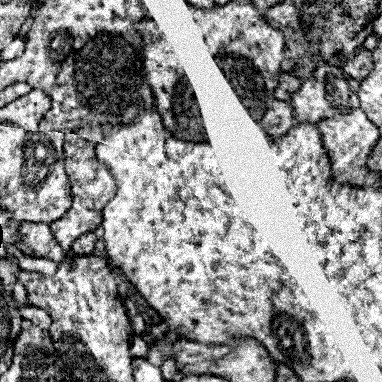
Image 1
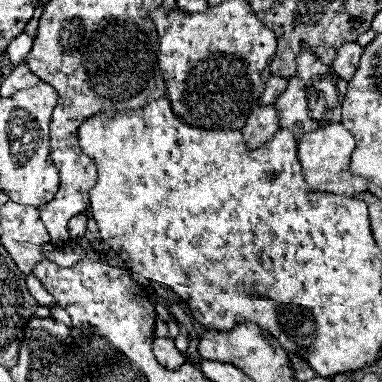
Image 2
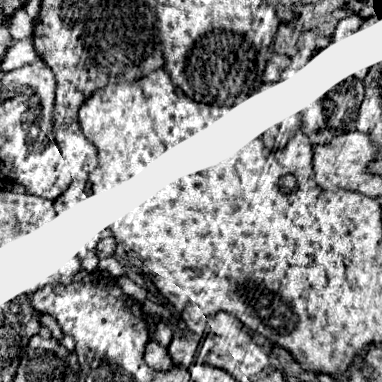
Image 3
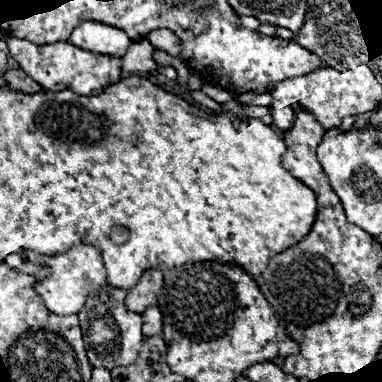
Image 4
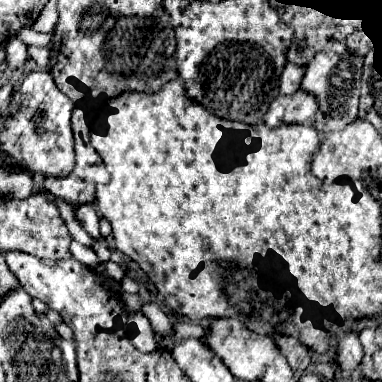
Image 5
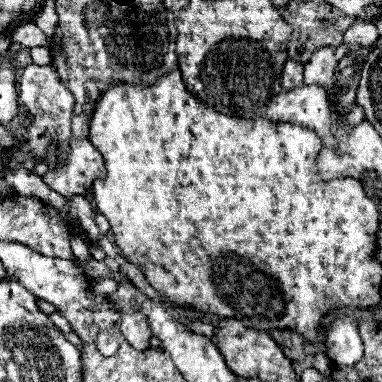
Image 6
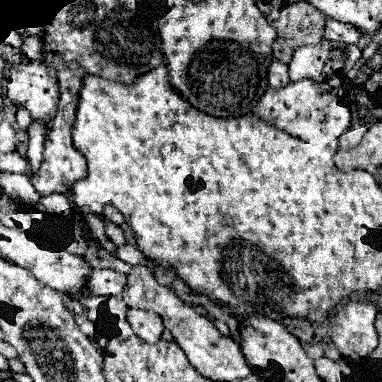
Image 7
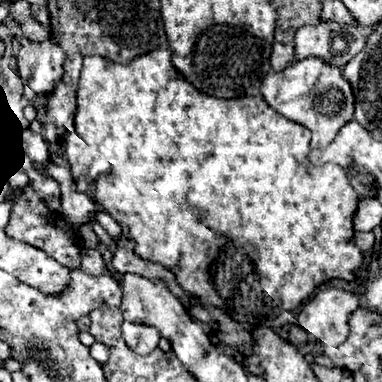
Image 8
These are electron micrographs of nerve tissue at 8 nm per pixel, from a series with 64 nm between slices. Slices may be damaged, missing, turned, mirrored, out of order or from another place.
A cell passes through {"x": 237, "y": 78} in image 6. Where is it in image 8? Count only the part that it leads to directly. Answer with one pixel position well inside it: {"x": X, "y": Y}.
{"x": 221, "y": 32}

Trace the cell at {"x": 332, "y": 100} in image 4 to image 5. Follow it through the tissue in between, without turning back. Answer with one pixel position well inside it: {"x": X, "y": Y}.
{"x": 33, "y": 225}

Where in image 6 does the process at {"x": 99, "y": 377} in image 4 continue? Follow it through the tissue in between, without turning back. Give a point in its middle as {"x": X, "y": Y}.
{"x": 365, "y": 33}

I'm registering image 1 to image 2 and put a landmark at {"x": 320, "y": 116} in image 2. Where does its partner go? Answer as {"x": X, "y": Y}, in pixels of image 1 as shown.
{"x": 340, "y": 105}

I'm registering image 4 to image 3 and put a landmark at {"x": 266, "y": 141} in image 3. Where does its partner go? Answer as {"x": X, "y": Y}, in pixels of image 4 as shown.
{"x": 156, "y": 267}

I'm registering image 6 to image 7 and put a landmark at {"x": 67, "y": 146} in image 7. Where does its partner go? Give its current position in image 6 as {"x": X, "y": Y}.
{"x": 82, "y": 141}

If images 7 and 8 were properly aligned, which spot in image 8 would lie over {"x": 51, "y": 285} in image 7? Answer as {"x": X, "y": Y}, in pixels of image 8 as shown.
{"x": 49, "y": 299}

